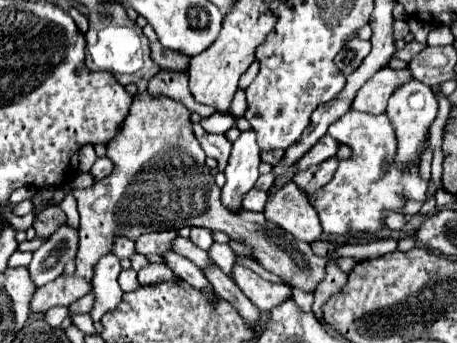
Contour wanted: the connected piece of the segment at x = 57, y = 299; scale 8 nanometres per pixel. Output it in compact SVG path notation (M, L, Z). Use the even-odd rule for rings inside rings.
M60 276L58 280L36 288L30 300L30 310L36 314L44 314L48 308L68 306L88 292L90 292L90 284L86 280L78 276Z

